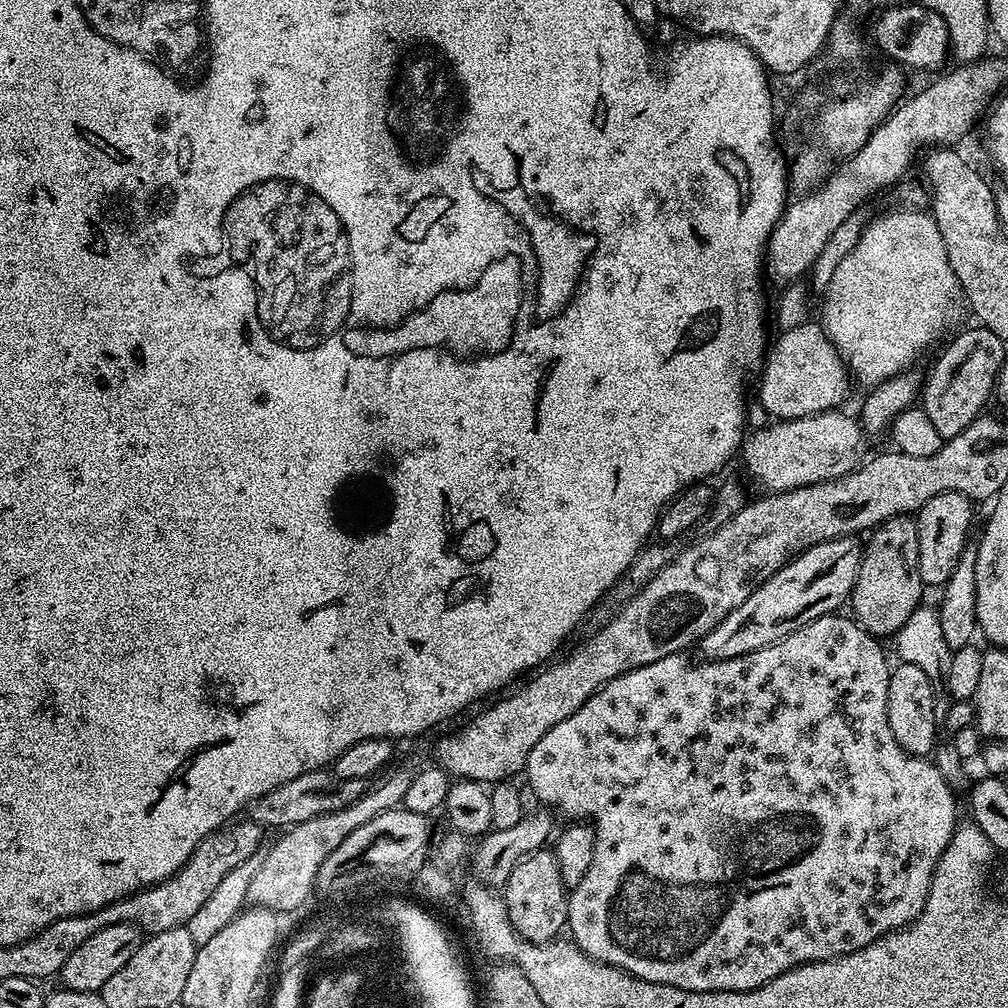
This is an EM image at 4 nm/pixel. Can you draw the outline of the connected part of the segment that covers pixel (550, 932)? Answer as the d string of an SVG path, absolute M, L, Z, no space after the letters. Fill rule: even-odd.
M541 850L518 862L518 866L514 866L510 878L502 886L502 895L512 928L520 939L532 944L546 944L565 931L570 892L562 882L555 851Z

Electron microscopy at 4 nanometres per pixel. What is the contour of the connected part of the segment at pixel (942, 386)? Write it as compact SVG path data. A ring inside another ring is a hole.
M981 326L960 332L944 348L944 353L932 364L932 369L922 380L922 407L930 418L941 441L954 438L970 426L985 411L993 399L996 379L1006 362L1006 343L998 335Z

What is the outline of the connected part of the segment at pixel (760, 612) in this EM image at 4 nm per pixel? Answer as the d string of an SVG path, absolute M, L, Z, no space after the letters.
M839 536L833 540L823 540L817 544L811 544L803 552L792 557L788 563L783 564L772 577L761 582L756 589L742 602L742 606L734 606L714 630L710 630L698 642L701 657L704 660L725 660L742 654L750 654L754 650L766 647L767 644L777 644L779 640L785 640L794 630L814 622L814 618L830 616L841 611L846 601L852 595L852 587L858 578L858 566L862 544L856 536Z

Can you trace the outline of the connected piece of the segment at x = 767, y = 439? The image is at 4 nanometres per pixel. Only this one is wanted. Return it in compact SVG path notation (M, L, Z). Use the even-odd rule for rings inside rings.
M833 410L797 420L776 420L769 428L760 428L750 436L742 444L744 468L760 490L769 493L847 476L861 463L860 447L866 432L855 415Z

